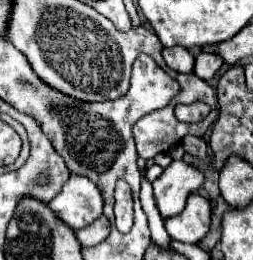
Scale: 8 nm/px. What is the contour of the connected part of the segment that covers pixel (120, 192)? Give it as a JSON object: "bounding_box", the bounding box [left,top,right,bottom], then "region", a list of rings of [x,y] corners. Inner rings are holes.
{"bounding_box":[114,181,132,233],"region":[[[120,181],[114,191],[116,205],[114,205],[114,225],[120,233],[130,231],[132,227],[132,191],[126,181]]]}

